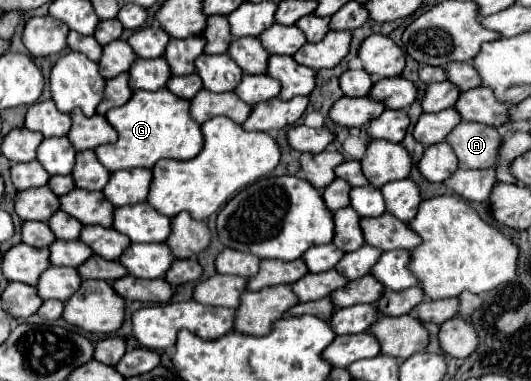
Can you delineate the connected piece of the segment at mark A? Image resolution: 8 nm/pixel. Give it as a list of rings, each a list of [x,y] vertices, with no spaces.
[[[460,121],[446,139],[458,157],[458,163],[470,169],[494,167],[500,161],[502,139],[494,127]]]

